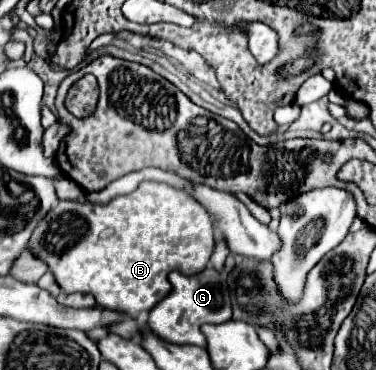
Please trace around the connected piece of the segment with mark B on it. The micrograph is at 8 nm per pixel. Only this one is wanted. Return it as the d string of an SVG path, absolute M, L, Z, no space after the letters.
M142 182L134 192L116 196L104 206L80 200L60 200L56 210L36 226L30 246L38 258L48 262L56 282L66 294L88 292L96 298L98 306L136 318L140 312L152 310L172 292L172 284L168 282L172 270L180 270L186 276L200 274L200 270L208 266L216 242L208 212L190 194L168 184Z

